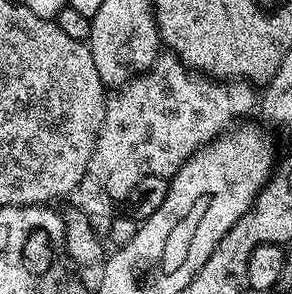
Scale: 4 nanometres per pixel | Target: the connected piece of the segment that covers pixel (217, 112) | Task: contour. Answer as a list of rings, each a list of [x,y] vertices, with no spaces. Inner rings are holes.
[[[168,51],[162,52],[157,58],[157,62],[153,64],[145,74],[138,76],[136,79],[129,82],[128,85],[124,86],[120,91],[108,98],[105,107],[105,118],[103,119],[103,127],[99,131],[99,135],[95,139],[95,147],[93,148],[93,154],[89,160],[89,173],[95,179],[99,179],[99,183],[103,183],[103,187],[107,191],[107,195],[111,195],[114,202],[121,203],[126,200],[129,196],[129,192],[135,187],[135,183],[139,183],[139,179],[147,179],[151,175],[159,175],[166,179],[171,179],[176,175],[181,169],[183,163],[187,163],[187,159],[191,155],[195,155],[200,151],[204,145],[208,145],[210,141],[222,136],[236,122],[238,119],[236,117],[241,117],[244,113],[249,113],[253,109],[253,104],[255,106],[258,104],[259,97],[256,93],[253,94],[254,86],[248,82],[244,82],[240,79],[226,83],[221,79],[210,79],[204,75],[200,75],[195,71],[190,71],[188,66],[185,66],[179,58]]]

